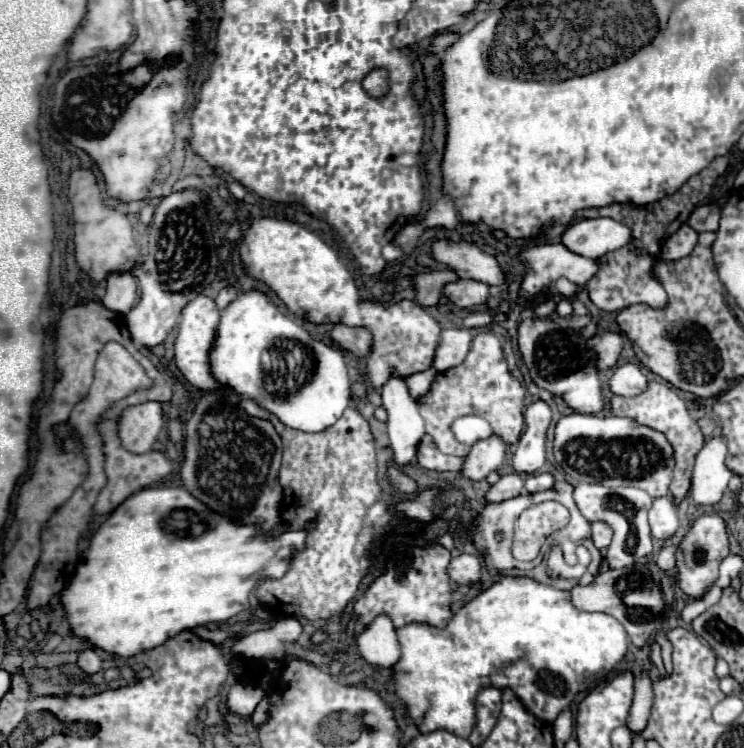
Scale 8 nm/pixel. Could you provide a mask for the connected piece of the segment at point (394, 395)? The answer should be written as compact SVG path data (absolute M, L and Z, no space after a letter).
M392 374L382 386L382 404L388 412L388 436L394 450L394 460L400 466L412 464L424 430L424 420L418 414L416 400L412 400L406 378Z

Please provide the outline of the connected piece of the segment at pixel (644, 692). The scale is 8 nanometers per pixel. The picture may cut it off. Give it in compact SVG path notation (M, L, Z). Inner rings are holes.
M642 674L634 682L634 704L626 726L634 732L640 732L648 722L650 706L652 706L652 680Z

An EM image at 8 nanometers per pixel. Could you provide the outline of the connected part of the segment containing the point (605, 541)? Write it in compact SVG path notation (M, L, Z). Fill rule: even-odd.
M594 522L590 538L594 540L594 546L598 550L604 550L610 544L610 540L612 540L612 530L606 524L602 524L602 522Z

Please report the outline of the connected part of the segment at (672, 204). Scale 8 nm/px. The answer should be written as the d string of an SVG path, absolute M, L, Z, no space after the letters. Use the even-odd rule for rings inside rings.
M718 156L708 168L704 168L698 176L692 176L676 194L666 196L664 200L658 200L656 204L648 204L648 206L636 206L636 204L610 204L604 208L588 208L588 210L580 210L576 212L576 216L632 216L632 218L620 218L618 222L628 224L632 228L632 240L630 244L636 248L638 256L650 256L654 260L660 258L660 248L662 248L662 240L666 240L670 236L670 226L672 230L676 230L680 224L684 224L688 220L688 216L692 214L692 210L706 198L706 194L710 192L710 182L708 180L716 180L716 168L726 168L728 158L726 156Z

